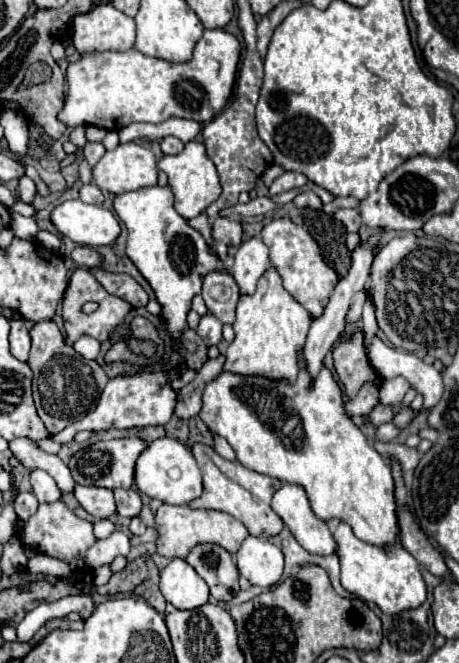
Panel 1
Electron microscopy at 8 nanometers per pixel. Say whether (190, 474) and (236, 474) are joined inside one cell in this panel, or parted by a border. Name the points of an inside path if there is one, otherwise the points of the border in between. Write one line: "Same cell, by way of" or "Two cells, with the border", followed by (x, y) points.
Two cells, with the border (189, 506), (194, 499), (197, 499), (203, 493), (203, 475), (191, 449)

